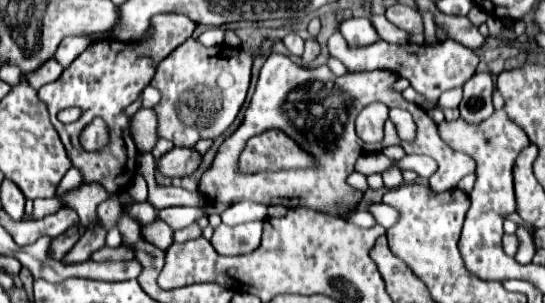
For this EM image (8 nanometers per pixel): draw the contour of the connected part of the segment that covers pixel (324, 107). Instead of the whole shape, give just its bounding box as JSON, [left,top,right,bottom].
[198,53,474,215]

